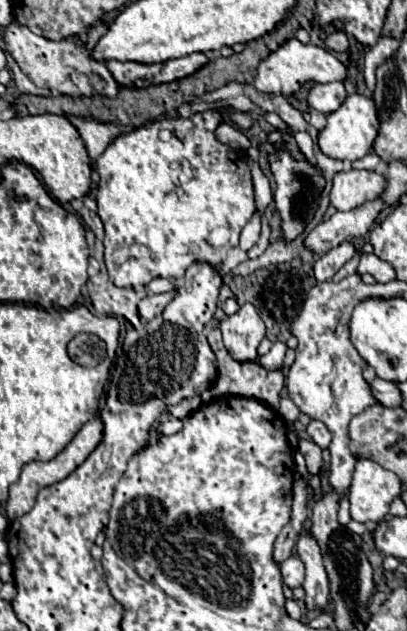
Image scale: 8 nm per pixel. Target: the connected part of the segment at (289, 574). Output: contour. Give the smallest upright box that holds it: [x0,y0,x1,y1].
[280,556,304,588]

